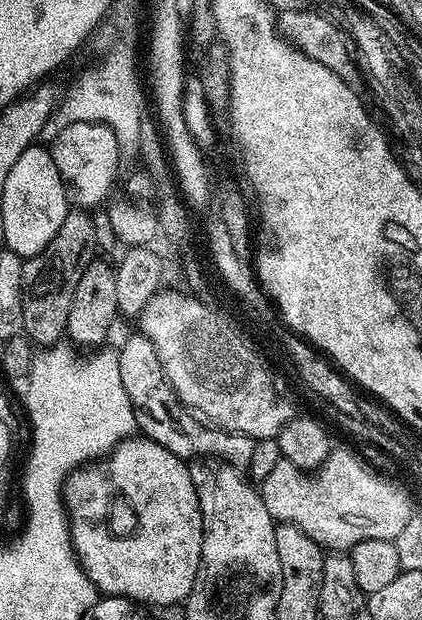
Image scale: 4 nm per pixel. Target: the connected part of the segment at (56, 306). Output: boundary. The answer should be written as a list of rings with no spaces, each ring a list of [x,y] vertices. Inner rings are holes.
[[[82,208],[67,209],[60,230],[39,254],[22,263],[22,312],[20,321],[25,337],[34,344],[53,344],[66,334],[68,312],[72,308],[72,296],[84,268],[95,261],[94,249],[98,246],[98,230]]]

